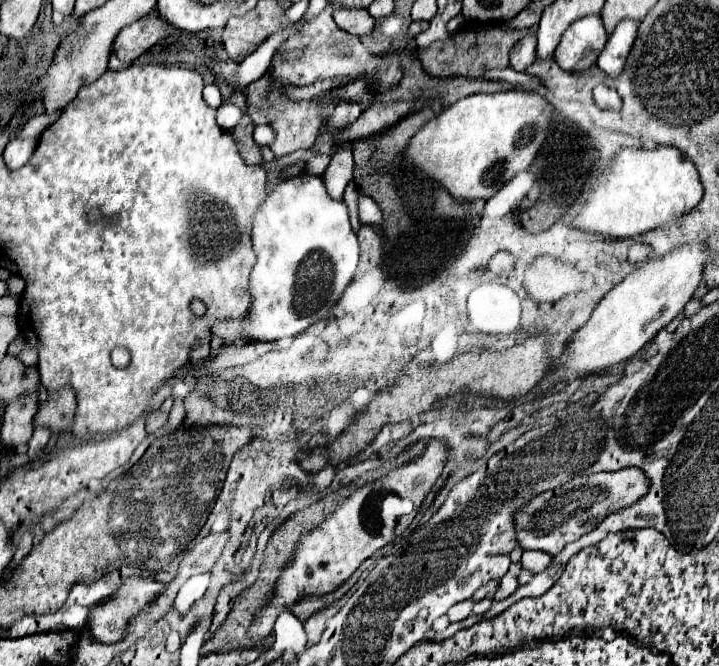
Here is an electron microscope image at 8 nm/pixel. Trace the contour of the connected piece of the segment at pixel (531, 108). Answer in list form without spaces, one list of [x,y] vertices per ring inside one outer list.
[[[533,90],[473,94],[445,108],[437,118],[431,118],[421,130],[417,130],[417,134],[407,144],[403,158],[435,182],[439,182],[455,200],[487,200],[517,172],[523,172],[531,166],[537,150],[545,140],[551,114],[553,106],[543,94],[537,94]]]

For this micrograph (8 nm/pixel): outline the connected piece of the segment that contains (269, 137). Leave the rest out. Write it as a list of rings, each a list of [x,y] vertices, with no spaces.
[[[261,124],[255,128],[255,142],[259,146],[269,146],[273,140],[275,140],[275,134],[273,134],[273,128],[269,124]]]

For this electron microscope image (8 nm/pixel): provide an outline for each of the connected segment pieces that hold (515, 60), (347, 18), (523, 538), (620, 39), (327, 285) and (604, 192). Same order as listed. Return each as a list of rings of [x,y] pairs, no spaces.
[[[535,26],[531,28],[531,34],[525,36],[523,40],[519,40],[509,54],[509,66],[517,72],[527,70],[533,62],[535,62],[535,46],[537,46],[537,38],[535,38]]]
[[[335,8],[333,18],[339,28],[343,28],[349,34],[365,36],[373,32],[375,18],[367,10],[349,10],[349,8]]]
[[[631,466],[617,472],[599,472],[591,476],[577,476],[567,484],[535,496],[515,514],[515,530],[523,550],[541,550],[555,556],[579,536],[591,532],[605,516],[619,512],[647,494],[649,480],[643,470]]]
[[[623,20],[617,24],[615,32],[609,36],[605,50],[597,58],[597,66],[611,78],[619,76],[625,68],[625,60],[637,36],[637,24],[633,20]]]
[[[301,174],[283,180],[265,198],[263,206],[257,212],[251,238],[257,262],[251,272],[253,304],[243,324],[243,334],[247,340],[253,342],[273,342],[279,338],[297,336],[305,332],[311,324],[329,316],[345,286],[353,280],[359,262],[359,244],[355,232],[351,230],[347,204],[343,202],[343,198],[333,200],[325,190],[323,178],[313,174]]]
[[[673,146],[655,150],[623,148],[611,162],[609,170],[599,178],[583,212],[573,226],[613,238],[635,238],[659,226],[677,222],[689,214],[703,198],[703,186],[695,164]]]

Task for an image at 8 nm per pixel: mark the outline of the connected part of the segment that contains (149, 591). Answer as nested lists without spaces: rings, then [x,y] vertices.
[[[129,578],[129,580],[125,580],[125,584],[121,588],[117,588],[113,598],[109,598],[101,606],[91,608],[91,612],[87,616],[87,632],[91,632],[91,636],[103,644],[123,640],[125,632],[127,632],[129,618],[133,618],[139,610],[143,610],[145,606],[155,602],[163,592],[165,592],[165,584],[157,582],[155,578]]]

